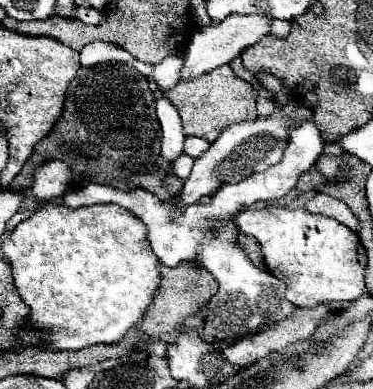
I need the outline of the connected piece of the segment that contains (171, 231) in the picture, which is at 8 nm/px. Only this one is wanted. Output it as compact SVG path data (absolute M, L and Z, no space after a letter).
M307 119L291 131L289 145L283 153L281 163L265 169L263 173L253 173L237 185L223 185L211 197L211 203L187 205L183 207L183 213L175 219L172 219L172 213L176 209L175 201L159 201L151 193L147 193L147 189L119 191L109 185L87 185L83 189L65 193L63 201L73 209L95 203L117 203L135 213L147 225L151 247L162 264L175 268L179 263L193 259L201 267L205 267L219 285L217 293L207 303L205 335L239 339L245 333L255 333L263 323L271 325L291 315L295 311L295 305L291 305L285 299L283 281L275 279L267 269L253 265L253 261L247 257L245 249L237 241L241 231L235 225L235 217L241 213L241 209L251 207L255 203L271 203L285 197L285 193L295 189L299 175L307 171L311 165L315 165L315 161L323 153L323 147L325 141L319 129L311 119Z

